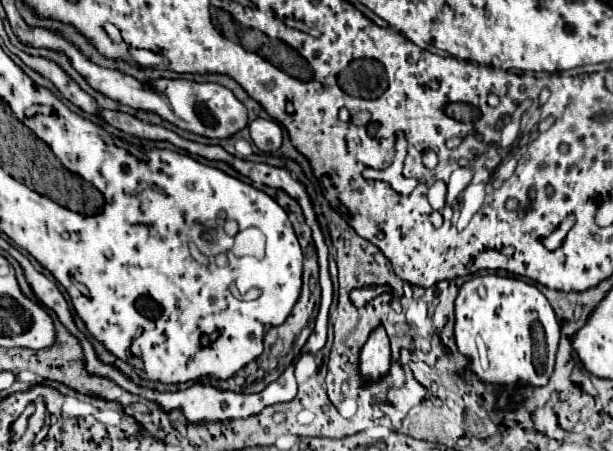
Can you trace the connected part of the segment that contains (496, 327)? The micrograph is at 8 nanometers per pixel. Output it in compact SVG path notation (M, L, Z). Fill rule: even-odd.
M476 275L460 287L456 297L456 345L472 359L470 369L492 383L546 385L560 339L560 325L554 309L536 285L518 277Z

